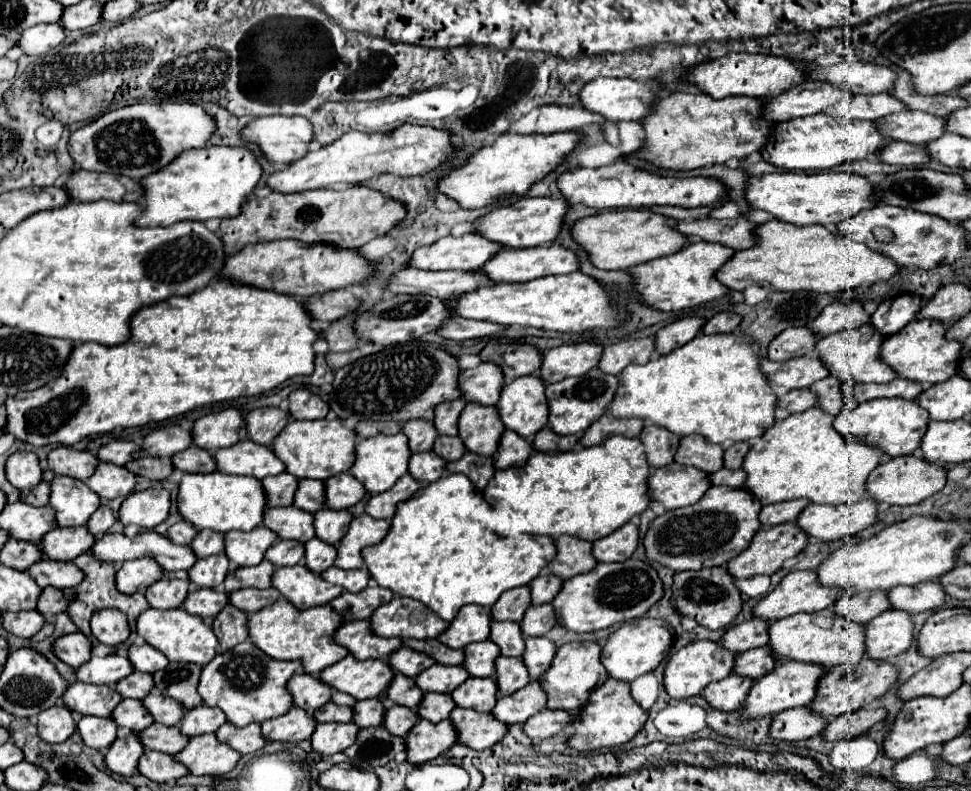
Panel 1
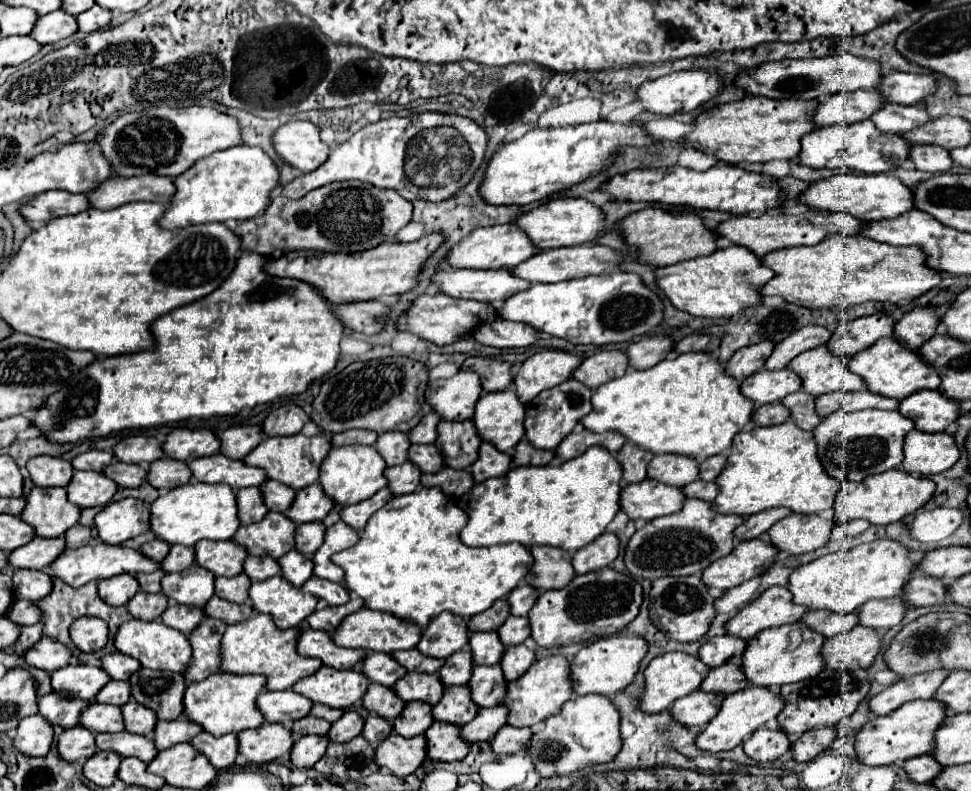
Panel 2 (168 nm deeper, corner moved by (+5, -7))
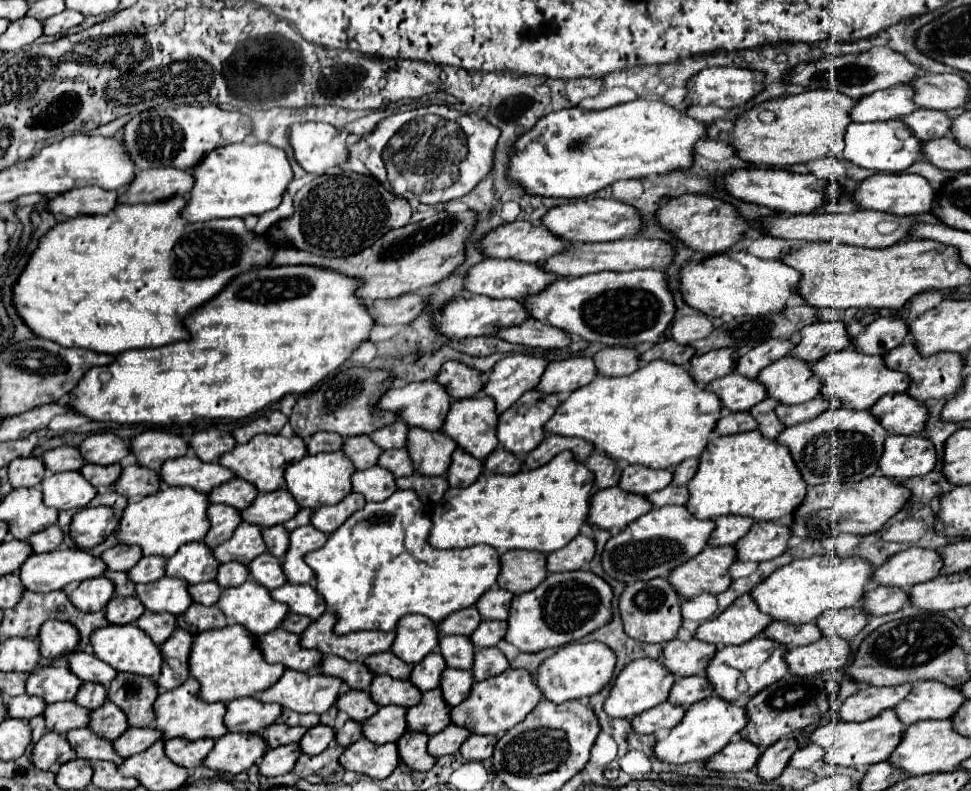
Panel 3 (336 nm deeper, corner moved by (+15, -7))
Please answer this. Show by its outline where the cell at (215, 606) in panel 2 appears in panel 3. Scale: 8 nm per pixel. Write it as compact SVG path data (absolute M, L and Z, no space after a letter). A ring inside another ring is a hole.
M192 604L184 614L178 616L178 626L196 634L196 632L212 630L212 628L224 628L228 626L228 618L222 614L218 606Z

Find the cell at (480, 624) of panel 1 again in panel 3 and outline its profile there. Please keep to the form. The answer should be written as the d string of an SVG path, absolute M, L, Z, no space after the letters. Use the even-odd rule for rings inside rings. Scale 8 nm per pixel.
M404 616L396 626L396 640L392 644L392 652L410 664L420 662L424 656L434 652L440 644L438 624L428 620L426 616Z

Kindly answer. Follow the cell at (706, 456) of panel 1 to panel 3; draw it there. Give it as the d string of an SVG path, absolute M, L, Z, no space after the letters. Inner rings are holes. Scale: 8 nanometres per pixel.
M628 464L622 470L620 488L648 496L656 490L666 488L672 482L672 478L674 478L672 470L652 470L652 468L642 468L638 464Z

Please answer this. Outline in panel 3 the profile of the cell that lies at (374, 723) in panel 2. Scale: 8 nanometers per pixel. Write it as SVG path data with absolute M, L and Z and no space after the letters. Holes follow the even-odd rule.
M348 720L348 722L344 724L344 728L336 730L336 742L338 742L340 746L350 746L350 744L354 744L356 740L360 740L362 736L364 736L364 734L362 734L360 722L356 722L356 720Z

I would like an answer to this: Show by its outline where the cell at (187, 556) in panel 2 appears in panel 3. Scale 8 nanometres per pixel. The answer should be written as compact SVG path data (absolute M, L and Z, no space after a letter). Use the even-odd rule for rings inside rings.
M144 556L130 572L130 580L134 584L148 584L148 582L154 582L158 578L164 576L164 564L168 560L164 560L164 556Z

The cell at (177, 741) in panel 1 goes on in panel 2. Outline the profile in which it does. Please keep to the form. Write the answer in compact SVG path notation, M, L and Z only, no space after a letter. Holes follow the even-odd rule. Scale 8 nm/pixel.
M118 732L118 734L96 734L96 746L98 750L112 750L120 758L134 756L142 762L150 762L156 756L154 742L148 736Z

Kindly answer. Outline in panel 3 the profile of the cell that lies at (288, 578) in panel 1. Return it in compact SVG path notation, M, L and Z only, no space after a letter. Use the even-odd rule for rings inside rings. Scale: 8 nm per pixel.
M246 580L236 588L226 588L218 606L232 622L242 624L254 636L276 630L290 610L282 602L272 600L270 590L254 580Z

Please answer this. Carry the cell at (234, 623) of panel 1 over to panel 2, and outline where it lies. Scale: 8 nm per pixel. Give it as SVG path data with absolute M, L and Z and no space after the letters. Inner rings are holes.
M206 618L198 628L188 636L192 646L192 662L186 670L186 684L204 680L210 674L216 674L220 668L220 640L226 630L222 620Z

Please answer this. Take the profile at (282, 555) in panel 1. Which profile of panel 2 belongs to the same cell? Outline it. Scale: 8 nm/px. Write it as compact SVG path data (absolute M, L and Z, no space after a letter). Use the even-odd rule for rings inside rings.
M248 556L244 560L244 574L248 578L252 578L254 582L258 580L266 580L266 578L272 578L280 572L280 566L276 560L272 558L254 558L254 556Z

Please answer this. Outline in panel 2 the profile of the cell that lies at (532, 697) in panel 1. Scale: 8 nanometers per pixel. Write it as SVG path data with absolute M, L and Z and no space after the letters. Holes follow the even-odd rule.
M504 706L480 708L476 718L460 728L460 734L464 736L462 740L466 740L470 744L490 740L506 724L506 716L508 716L508 712Z

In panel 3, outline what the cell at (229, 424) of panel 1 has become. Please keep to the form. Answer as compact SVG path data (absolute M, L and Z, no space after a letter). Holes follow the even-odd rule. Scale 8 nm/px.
M146 430L132 440L130 450L138 458L138 464L160 470L166 460L186 456L190 444L178 434L162 430Z

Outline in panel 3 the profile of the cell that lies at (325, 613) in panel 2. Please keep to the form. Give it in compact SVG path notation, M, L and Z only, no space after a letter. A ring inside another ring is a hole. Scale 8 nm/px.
M294 612L288 614L288 618L284 618L284 628L290 630L290 632L296 632L296 634L302 634L314 620L312 618L306 618L306 616L298 616Z

